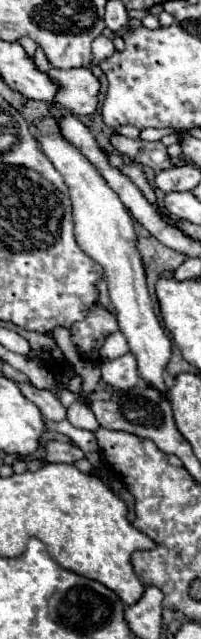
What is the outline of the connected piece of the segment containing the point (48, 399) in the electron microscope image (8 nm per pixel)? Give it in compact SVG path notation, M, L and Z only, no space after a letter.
M18 384L18 388L22 390L22 394L28 400L32 400L42 410L42 414L48 420L52 420L52 422L66 420L66 408L62 406L62 402L50 390L38 390L38 388L28 386L28 384Z

